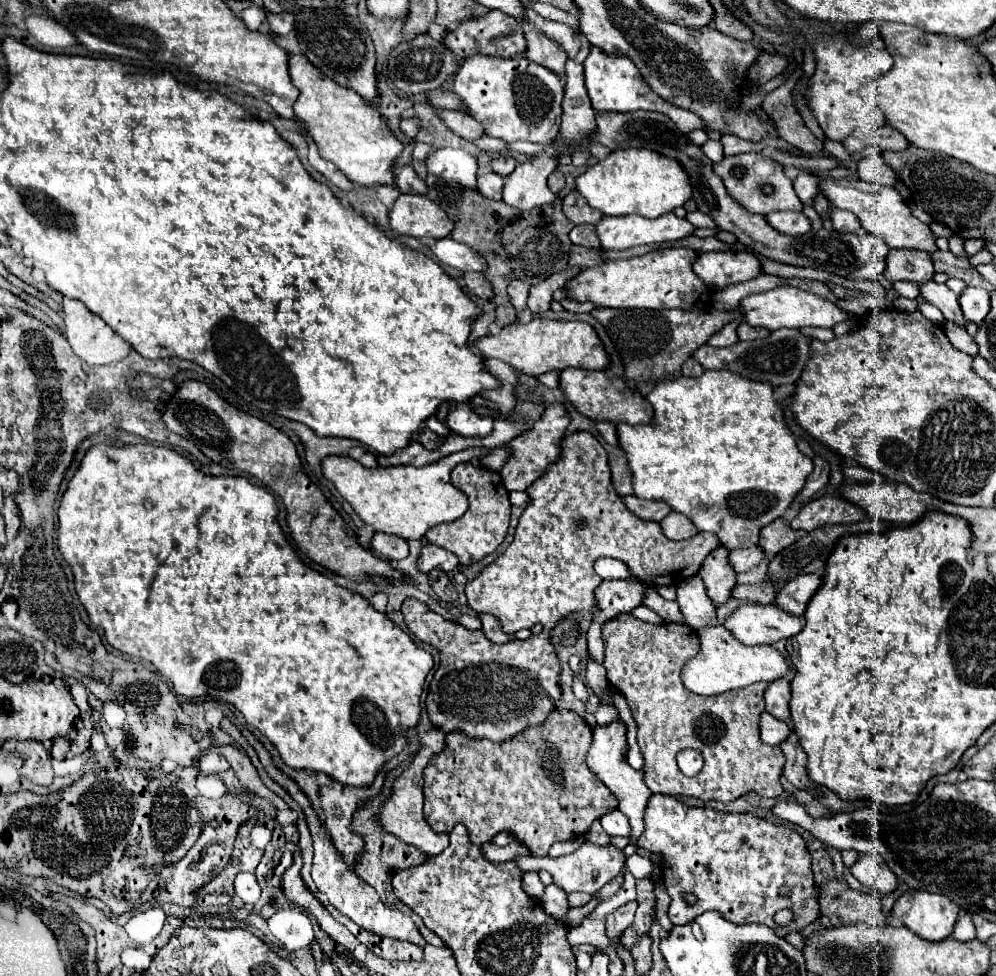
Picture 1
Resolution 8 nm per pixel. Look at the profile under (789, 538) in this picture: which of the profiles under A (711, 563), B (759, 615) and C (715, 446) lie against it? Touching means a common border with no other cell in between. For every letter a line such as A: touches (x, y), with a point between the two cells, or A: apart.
A: apart
B: apart
C: touches (763, 527)

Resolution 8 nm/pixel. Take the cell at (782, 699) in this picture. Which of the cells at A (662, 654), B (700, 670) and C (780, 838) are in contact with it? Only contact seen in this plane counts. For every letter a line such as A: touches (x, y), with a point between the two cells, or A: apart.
A: touches (764, 697)
B: touches (776, 679)
C: apart

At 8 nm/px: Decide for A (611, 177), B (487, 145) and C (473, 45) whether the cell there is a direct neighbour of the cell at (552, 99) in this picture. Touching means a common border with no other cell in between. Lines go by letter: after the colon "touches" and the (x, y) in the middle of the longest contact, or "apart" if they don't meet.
A: apart
B: touches (496, 137)
C: touches (494, 55)

